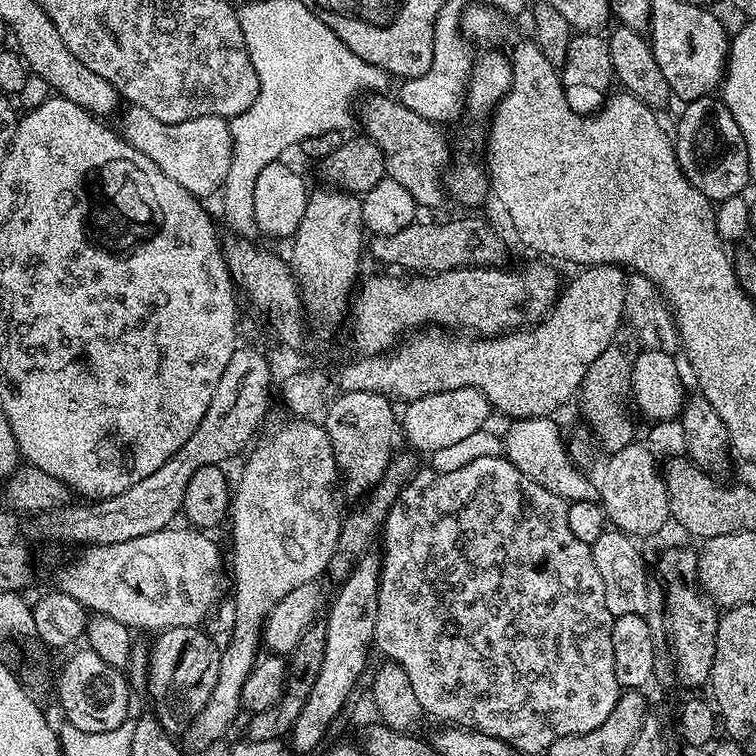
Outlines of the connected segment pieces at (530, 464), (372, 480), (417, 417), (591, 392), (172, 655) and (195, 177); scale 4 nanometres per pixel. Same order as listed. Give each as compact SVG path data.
M539 416L538 418L526 418L525 420L513 419L508 428L508 433L502 436L502 452L508 460L526 478L538 482L538 486L546 486L550 494L558 494L569 503L574 501L596 500L599 497L599 489L595 481L587 480L578 469L575 468L573 457L566 447L565 437L560 437L560 428L555 424L552 416Z
M358 390L357 392L341 391L340 397L328 408L322 417L324 429L328 432L330 446L338 469L342 488L356 498L369 493L383 476L387 464L394 455L392 448L392 431L398 428L398 412L395 412L393 401L377 392Z
M455 388L426 394L417 400L407 401L405 408L408 409L402 412L402 432L404 428L407 447L425 454L442 450L442 446L454 446L454 442L462 442L462 438L470 438L470 434L481 431L487 425L484 423L490 413L488 399L476 388Z
M631 334L617 335L615 340L598 354L594 362L590 362L590 370L586 370L586 378L580 383L578 401L580 400L580 412L584 420L600 435L604 443L605 453L611 454L622 450L627 444L633 443L636 428L624 409L624 396L629 395L631 371L634 370L636 356L642 351L641 345L635 336Z
M193 626L191 628L166 628L155 637L152 644L152 653L146 656L148 665L148 678L146 681L146 692L152 695L151 715L169 734L183 733L188 723L196 717L210 698L214 690L214 682L218 678L218 666L220 658L218 655L218 644L215 644L206 633L203 627Z
M135 106L125 107L123 112L119 135L134 146L134 150L146 154L166 178L174 178L178 186L197 198L205 198L211 192L219 193L223 189L232 157L232 129L225 117L203 116L186 122L162 122L154 118L154 114Z

